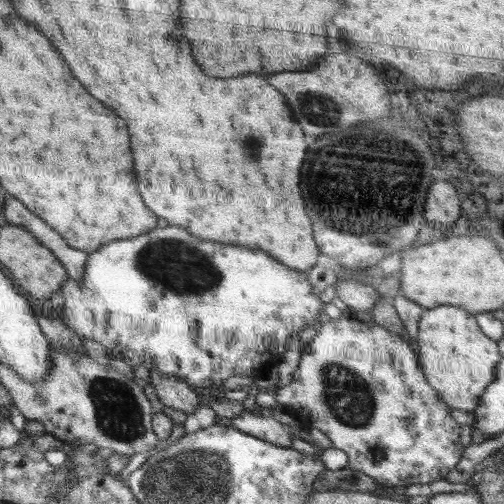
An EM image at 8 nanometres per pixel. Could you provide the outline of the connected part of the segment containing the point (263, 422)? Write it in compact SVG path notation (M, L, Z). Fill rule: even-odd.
M244 409L242 414L231 420L231 426L266 442L281 447L291 447L292 435L289 429L272 416L258 416Z

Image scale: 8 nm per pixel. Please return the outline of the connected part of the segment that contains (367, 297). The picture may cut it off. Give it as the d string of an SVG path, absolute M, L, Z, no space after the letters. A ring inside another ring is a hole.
M338 282L336 285L336 302L349 307L353 313L372 310L374 303L383 297L386 296L360 282Z

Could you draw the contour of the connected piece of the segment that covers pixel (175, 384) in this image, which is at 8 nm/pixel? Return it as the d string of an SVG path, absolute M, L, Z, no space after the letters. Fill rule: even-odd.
M149 366L150 383L155 386L158 400L165 406L182 410L187 415L200 407L198 395L193 388L180 377L165 375Z

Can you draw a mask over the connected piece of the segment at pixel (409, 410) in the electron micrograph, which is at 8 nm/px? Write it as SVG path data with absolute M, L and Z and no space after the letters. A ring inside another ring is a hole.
M343 317L331 319L324 324L314 340L310 342L310 352L302 355L300 364L292 373L292 380L278 390L272 390L278 404L282 405L287 411L300 420L304 429L315 428L321 430L332 441L334 448L344 450L348 456L348 464L352 470L357 470L371 476L383 486L412 486L412 484L428 484L435 480L446 479L448 472L460 462L464 448L460 443L460 424L454 421L448 414L450 407L439 398L439 394L428 384L423 370L420 366L419 356L416 348L408 343L405 336L391 333L389 330L382 328L374 321L360 321L354 317Z

